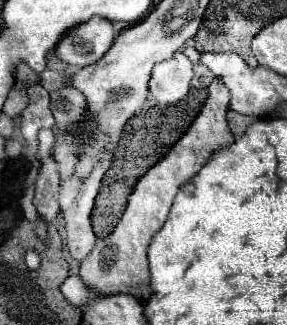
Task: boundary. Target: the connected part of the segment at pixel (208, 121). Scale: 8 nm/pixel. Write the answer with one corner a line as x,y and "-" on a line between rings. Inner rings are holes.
218,78
212,80
208,86
208,100
198,114
198,118
192,122
192,126
186,130
186,134
170,148
170,152
154,164
136,184
134,192
128,198
128,206
118,222
118,226
112,230
108,238
98,238
92,254
80,262
80,276
84,284
100,294
116,294
126,292
136,296
138,300
148,300
150,296
150,272
148,272
148,260
146,250
152,240
152,236
162,228
166,222
166,216
170,212
170,206
174,202
176,192
184,182
188,182
212,156
212,152
228,146
234,142
228,122
226,122
226,110
228,110
228,88
224,88
224,82

